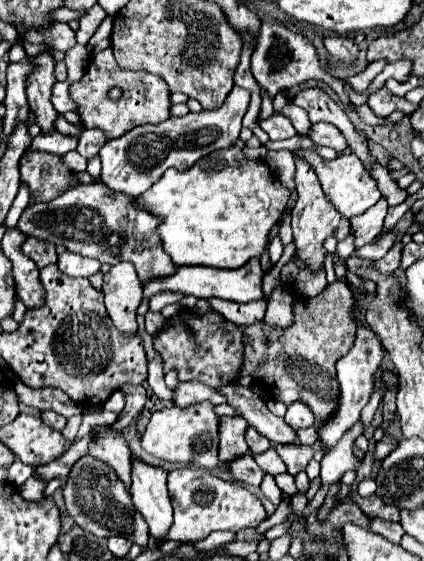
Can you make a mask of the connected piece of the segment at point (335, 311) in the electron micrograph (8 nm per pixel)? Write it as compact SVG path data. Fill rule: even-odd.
M334 282L328 284L318 296L314 298L296 298L294 296L294 322L288 328L278 328L270 326L264 320L250 324L250 326L240 326L244 332L244 358L242 358L242 376L252 376L260 384L264 384L272 394L272 398L284 402L290 406L296 400L306 402L314 414L316 420L326 420L336 408L338 402L338 382L336 382L336 362L354 346L354 336L356 336L356 324L352 318L352 306L354 306L354 294L350 292L346 282ZM256 340L260 340L262 348L256 346Z

